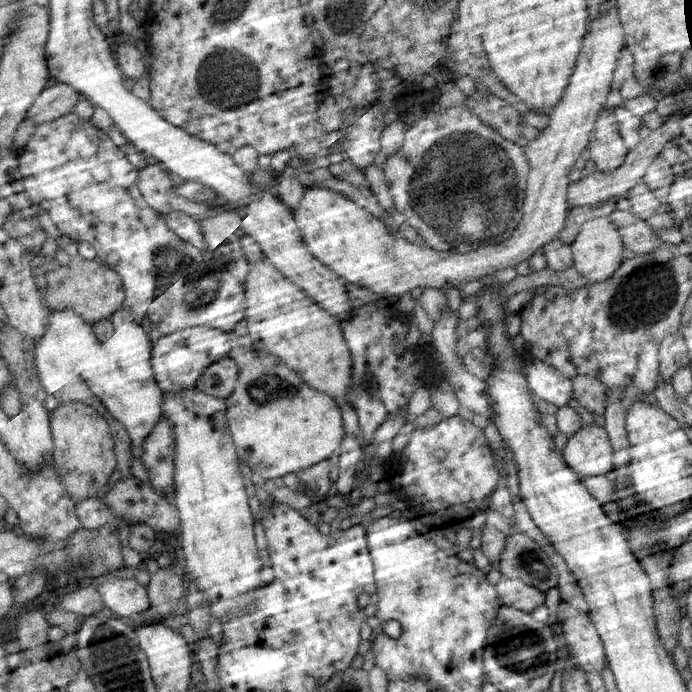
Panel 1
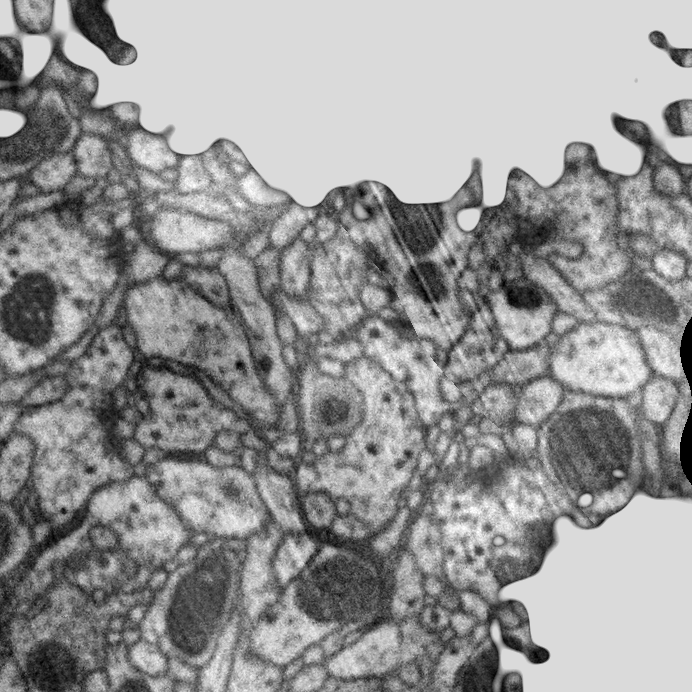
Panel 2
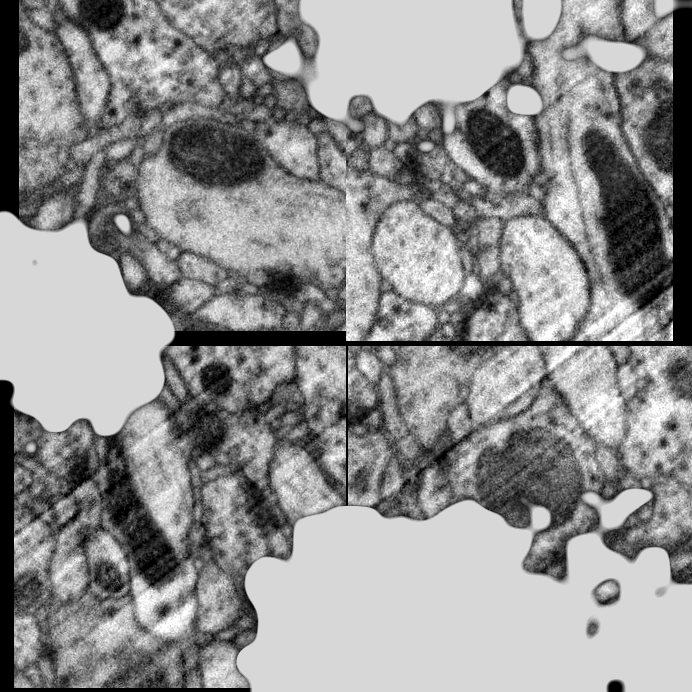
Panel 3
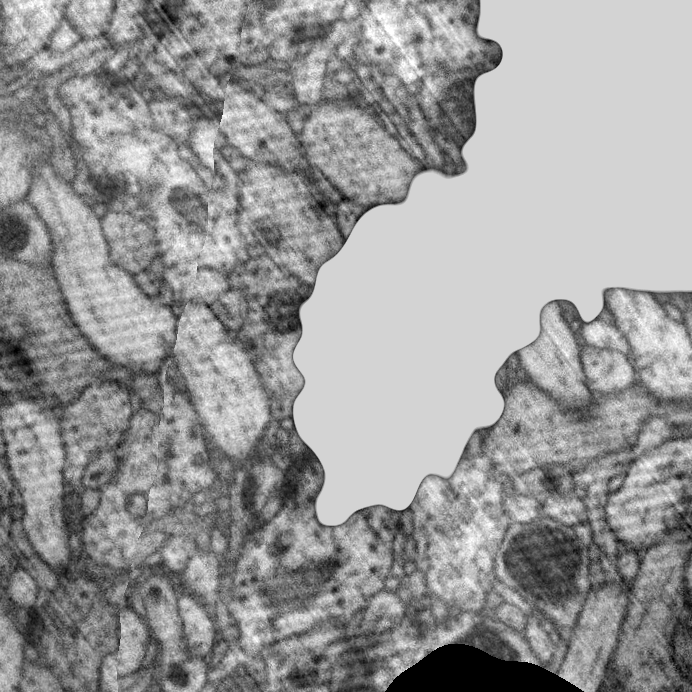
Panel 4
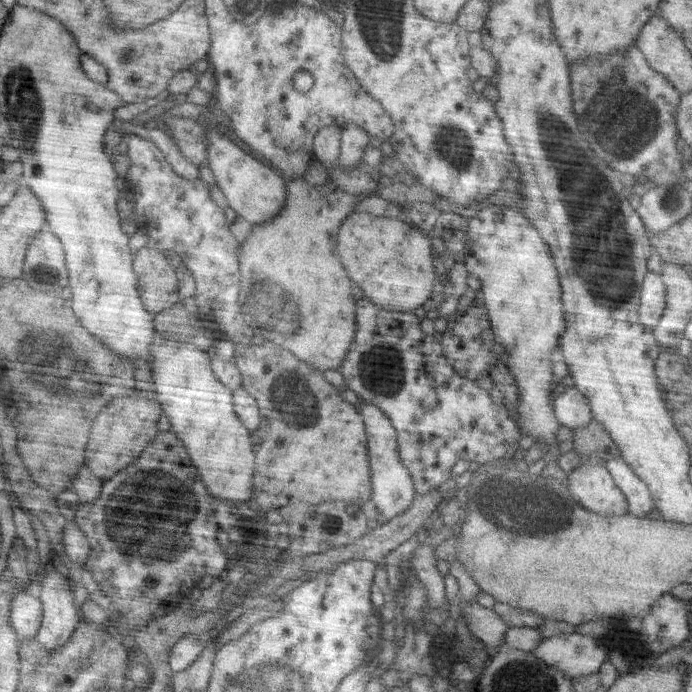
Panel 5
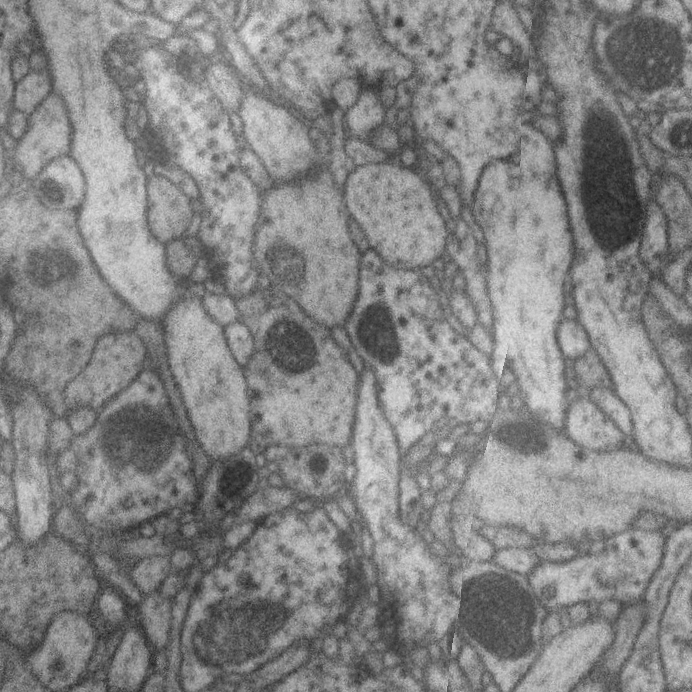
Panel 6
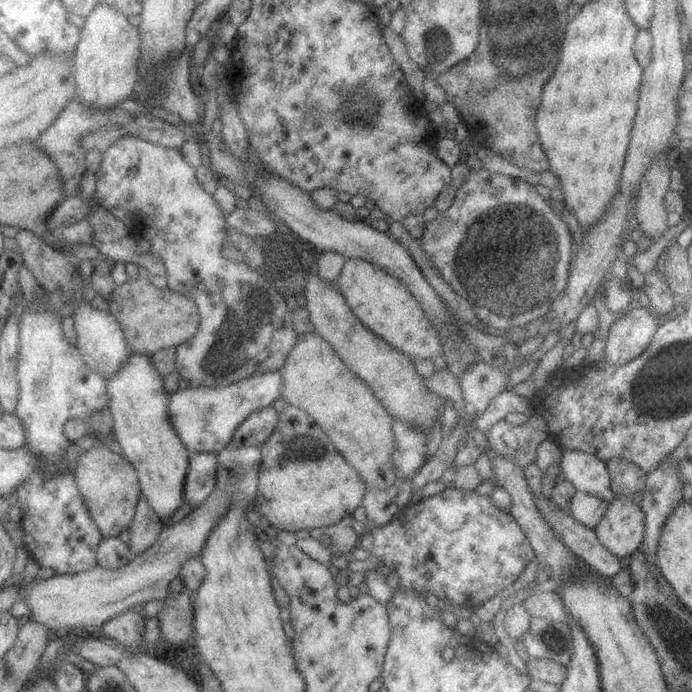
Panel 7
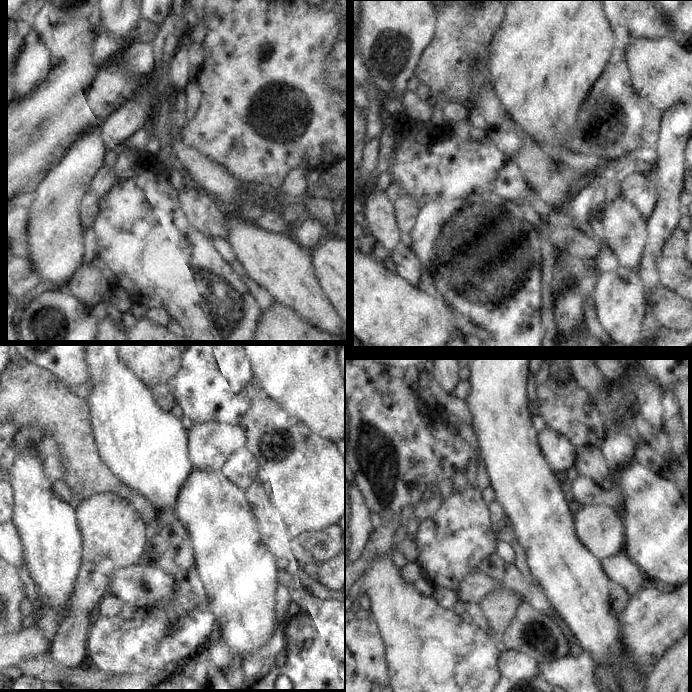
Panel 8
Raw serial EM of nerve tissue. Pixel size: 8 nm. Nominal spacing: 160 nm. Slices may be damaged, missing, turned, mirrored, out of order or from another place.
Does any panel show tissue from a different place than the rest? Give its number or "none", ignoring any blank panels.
2

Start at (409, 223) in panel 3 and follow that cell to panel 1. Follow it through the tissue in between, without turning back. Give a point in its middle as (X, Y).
(353, 244)

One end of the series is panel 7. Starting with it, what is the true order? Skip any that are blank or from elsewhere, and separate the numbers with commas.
7, 1, 8, 4, 6, 5, 3

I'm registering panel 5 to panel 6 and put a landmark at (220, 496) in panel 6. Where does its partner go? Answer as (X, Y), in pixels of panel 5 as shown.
(239, 561)

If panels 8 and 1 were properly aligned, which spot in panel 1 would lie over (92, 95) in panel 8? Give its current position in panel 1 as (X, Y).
(45, 62)

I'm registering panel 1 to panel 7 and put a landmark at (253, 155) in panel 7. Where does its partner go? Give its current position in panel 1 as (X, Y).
(170, 124)

